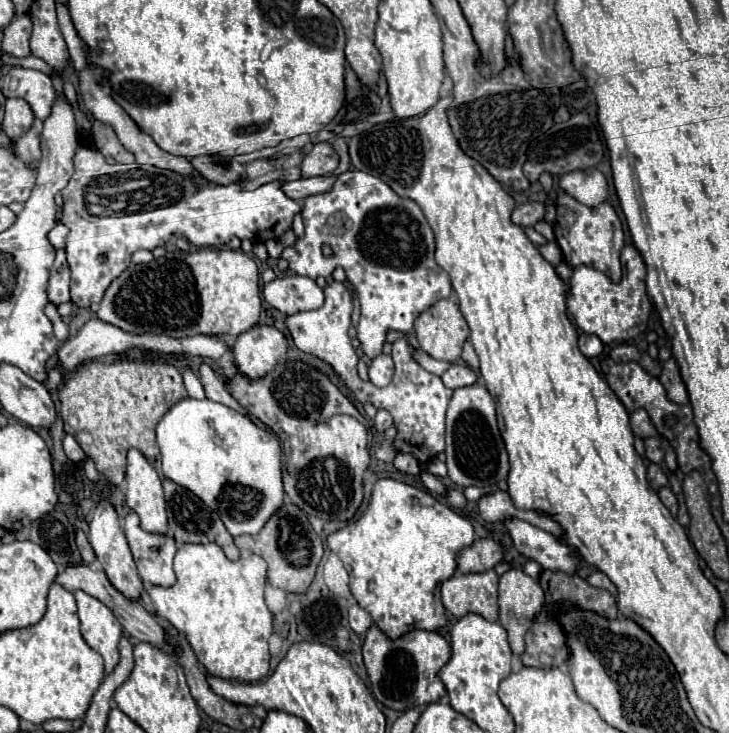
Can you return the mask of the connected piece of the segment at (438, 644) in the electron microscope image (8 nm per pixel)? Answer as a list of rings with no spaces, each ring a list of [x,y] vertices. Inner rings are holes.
[[[371,625],[363,641],[363,661],[369,675],[371,691],[377,701],[389,709],[407,711],[439,701],[447,691],[437,677],[439,669],[449,661],[451,647],[435,631],[411,629],[399,639],[389,639],[377,625]]]

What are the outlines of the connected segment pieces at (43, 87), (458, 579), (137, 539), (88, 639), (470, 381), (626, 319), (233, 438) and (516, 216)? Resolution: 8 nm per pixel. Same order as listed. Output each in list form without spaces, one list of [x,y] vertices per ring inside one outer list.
[[[13,67],[7,75],[7,81],[11,81],[11,89],[7,97],[21,97],[25,99],[35,117],[47,119],[51,113],[51,107],[57,99],[57,93],[53,89],[53,79],[47,77],[41,71],[25,69],[25,67]]]
[[[493,569],[483,571],[483,573],[469,573],[469,575],[455,573],[447,581],[443,581],[443,585],[441,585],[443,605],[457,619],[467,613],[477,613],[477,615],[485,617],[487,621],[497,621],[497,609],[499,609],[497,607],[497,581],[499,581],[499,575]]]
[[[129,513],[123,523],[125,537],[129,541],[139,577],[153,585],[169,587],[175,583],[173,555],[177,551],[175,539],[171,535],[147,533],[139,527],[139,515]]]
[[[75,591],[73,595],[77,599],[81,635],[89,647],[101,653],[105,661],[105,675],[109,675],[119,663],[119,639],[123,635],[123,627],[113,611],[99,599],[87,595],[85,591]]]
[[[453,363],[445,373],[443,373],[443,383],[449,387],[449,389],[459,389],[459,387],[469,387],[469,385],[475,385],[479,381],[477,373],[473,369],[469,369],[467,365],[457,365]]]
[[[633,245],[623,247],[621,265],[623,265],[623,279],[619,283],[613,283],[607,275],[587,265],[575,267],[575,273],[569,281],[569,293],[567,293],[569,313],[585,333],[597,335],[605,345],[623,343],[643,333],[653,307],[645,289],[645,273],[647,273],[645,261]]]
[[[183,399],[173,405],[157,425],[157,443],[161,449],[163,475],[177,485],[195,493],[207,507],[211,507],[227,531],[237,537],[243,533],[259,533],[267,519],[283,505],[281,483],[281,443],[275,433],[257,427],[249,417],[215,403],[211,399]]]
[[[525,203],[525,205],[515,207],[511,219],[513,219],[513,223],[517,223],[521,227],[529,227],[529,225],[535,225],[537,221],[541,221],[543,215],[545,215],[545,203]]]

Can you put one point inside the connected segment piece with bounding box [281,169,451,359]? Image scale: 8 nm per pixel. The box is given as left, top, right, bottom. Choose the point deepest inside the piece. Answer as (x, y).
(383, 241)

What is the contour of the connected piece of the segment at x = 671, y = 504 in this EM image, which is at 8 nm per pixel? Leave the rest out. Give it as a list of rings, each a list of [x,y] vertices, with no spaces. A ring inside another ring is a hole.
[[[661,487],[661,489],[657,491],[657,495],[659,495],[659,499],[663,501],[663,505],[665,505],[673,515],[677,515],[677,499],[675,499],[675,495],[671,493],[671,489],[669,489],[669,487]]]

